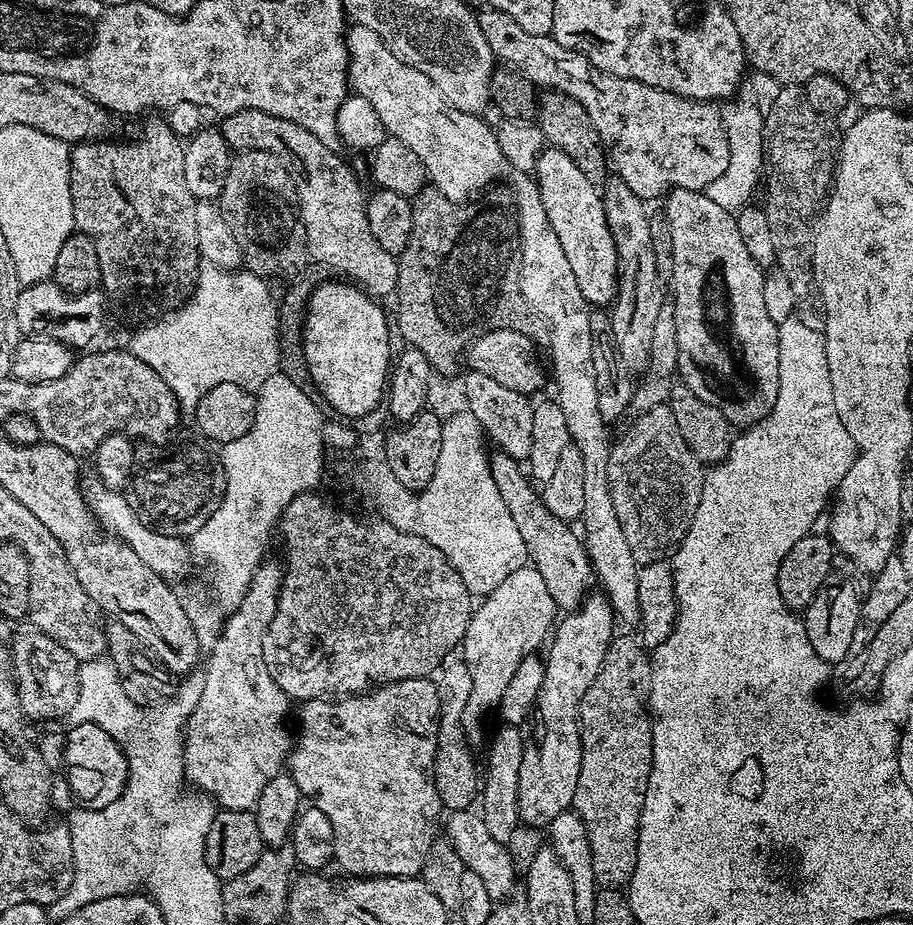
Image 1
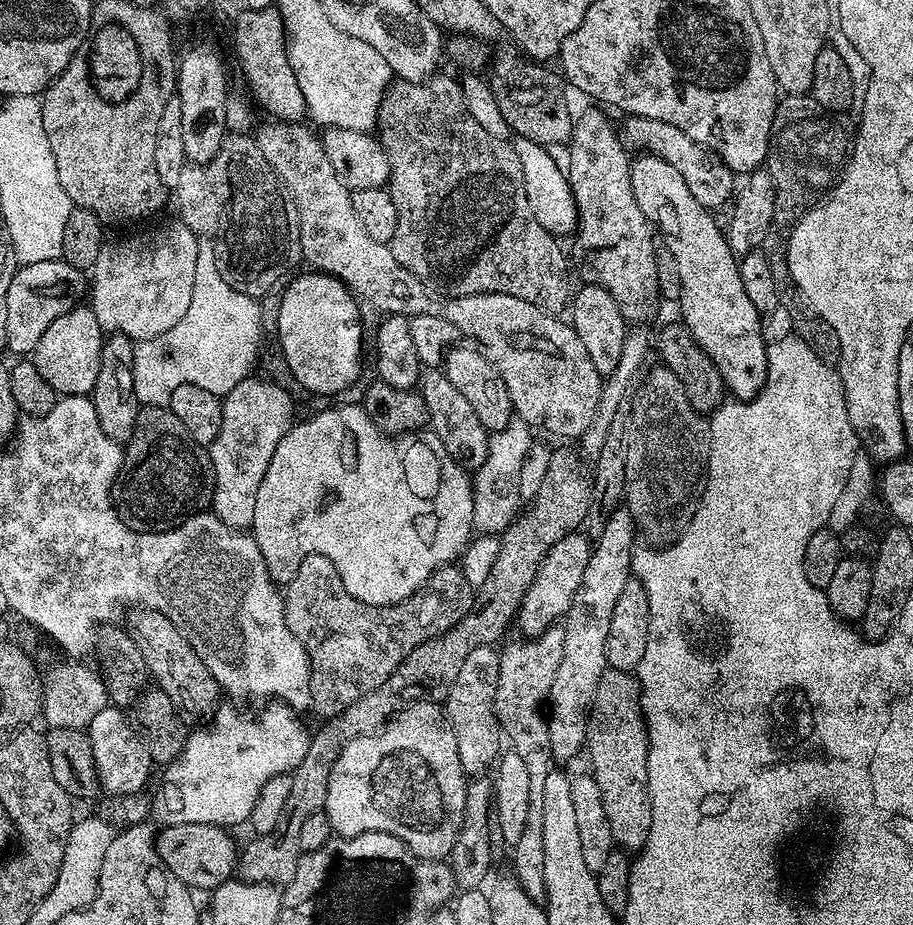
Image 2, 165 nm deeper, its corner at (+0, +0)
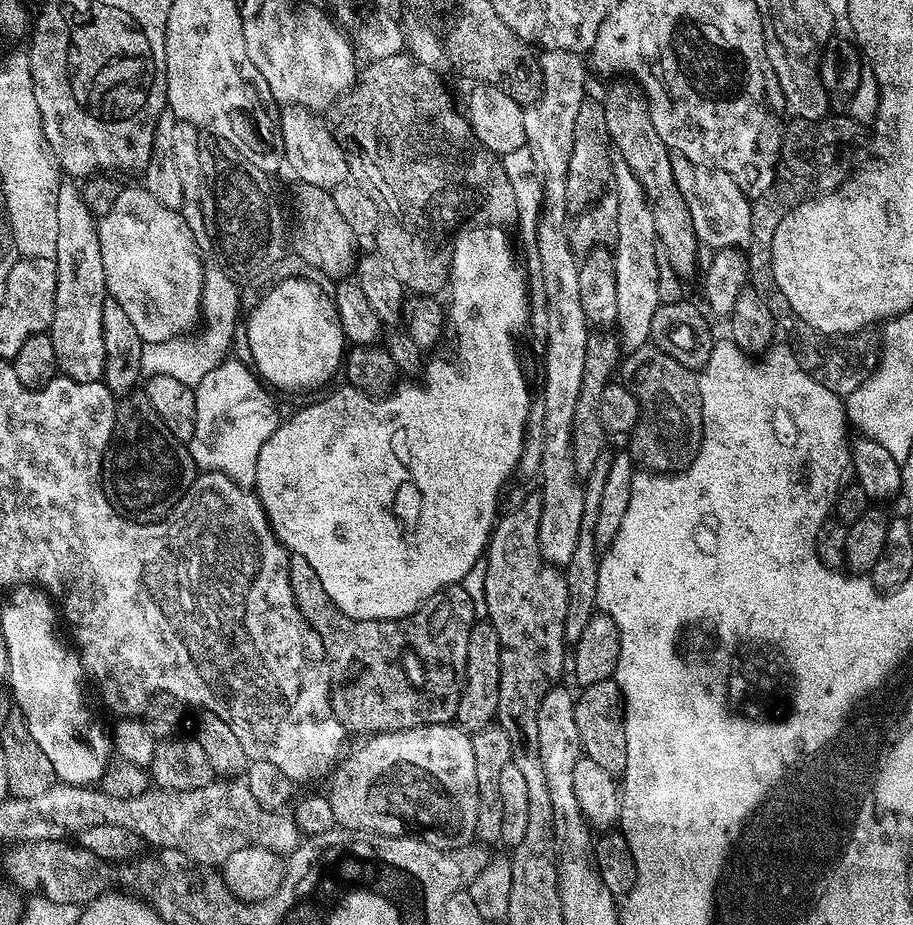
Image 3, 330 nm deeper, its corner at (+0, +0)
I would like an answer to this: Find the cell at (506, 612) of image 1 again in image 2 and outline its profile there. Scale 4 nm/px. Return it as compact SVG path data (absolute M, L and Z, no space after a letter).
M577 530L563 536L540 563L538 574L524 596L518 613L518 625L525 637L541 636L547 628L553 627L561 618L568 615L570 602L578 594L582 582L582 573L586 571L586 562L590 551L590 541L583 531Z

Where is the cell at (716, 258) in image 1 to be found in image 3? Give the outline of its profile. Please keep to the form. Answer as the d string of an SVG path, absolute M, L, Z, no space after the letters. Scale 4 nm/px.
M639 95L636 96L624 96L613 104L604 104L606 130L612 139L615 155L624 160L626 166L630 166L634 178L638 178L642 186L644 197L648 199L654 214L656 238L663 255L670 258L670 266L674 266L681 278L689 278L696 272L696 251L701 251L702 245L697 239L686 198L682 198L682 190L678 190L678 182L674 182L670 149L666 142L662 142L658 130L654 130L647 103Z

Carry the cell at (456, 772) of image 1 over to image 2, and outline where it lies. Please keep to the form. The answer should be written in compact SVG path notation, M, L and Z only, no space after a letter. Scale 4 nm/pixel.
M491 644L478 646L478 650L470 650L466 662L462 662L462 670L458 670L458 678L454 678L454 686L448 691L446 719L458 746L462 770L469 777L487 773L502 751L502 733L494 706L499 669L499 651Z

